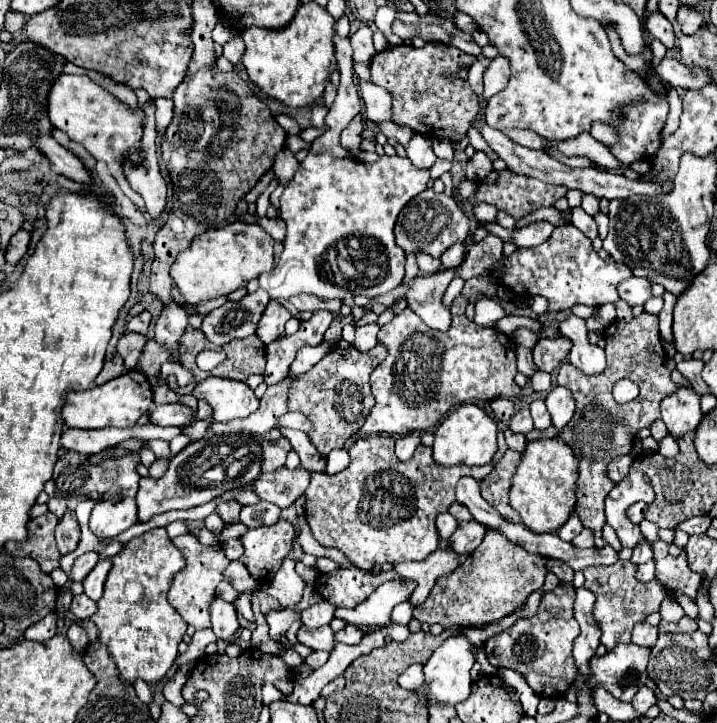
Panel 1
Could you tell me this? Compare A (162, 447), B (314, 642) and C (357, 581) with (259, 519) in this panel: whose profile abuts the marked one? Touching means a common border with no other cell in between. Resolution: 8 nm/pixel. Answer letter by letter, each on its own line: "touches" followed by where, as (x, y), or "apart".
A: apart
B: apart
C: apart

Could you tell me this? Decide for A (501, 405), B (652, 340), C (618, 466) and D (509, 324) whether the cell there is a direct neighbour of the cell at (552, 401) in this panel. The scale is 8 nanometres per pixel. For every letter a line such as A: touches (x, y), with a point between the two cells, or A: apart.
A: apart
B: touches (574, 401)
C: apart
D: apart

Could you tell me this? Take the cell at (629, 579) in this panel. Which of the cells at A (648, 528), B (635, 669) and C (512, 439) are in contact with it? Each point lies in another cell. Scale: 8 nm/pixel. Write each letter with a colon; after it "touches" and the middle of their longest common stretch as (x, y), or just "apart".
A: apart
B: touches (618, 644)
C: apart

